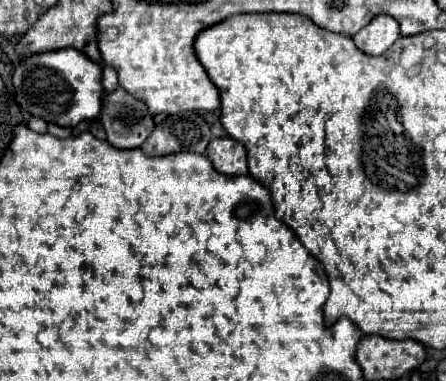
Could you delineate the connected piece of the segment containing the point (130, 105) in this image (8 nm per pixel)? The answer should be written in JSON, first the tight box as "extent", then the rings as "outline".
{"extent":[100,85,156,149],"outline":[[[120,85],[104,97],[100,115],[108,143],[118,149],[140,147],[156,127],[152,117],[146,103],[126,93]]]}

